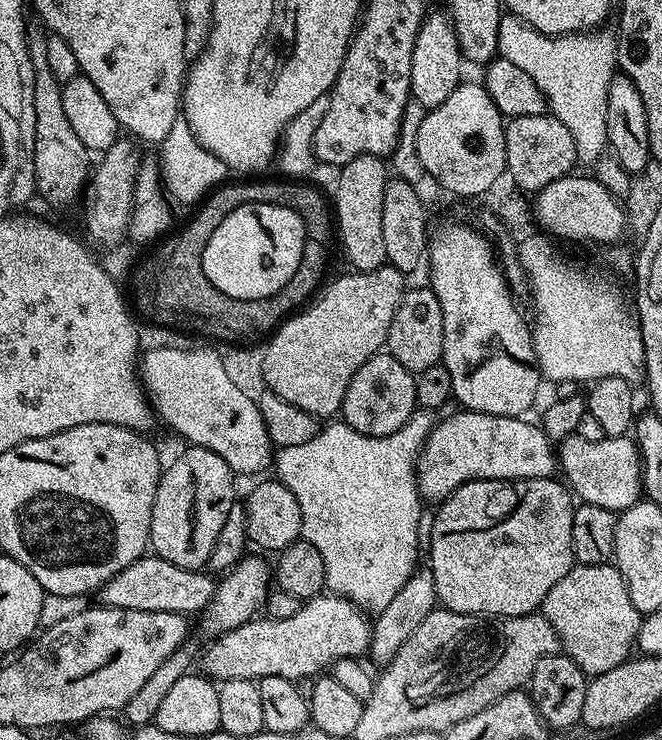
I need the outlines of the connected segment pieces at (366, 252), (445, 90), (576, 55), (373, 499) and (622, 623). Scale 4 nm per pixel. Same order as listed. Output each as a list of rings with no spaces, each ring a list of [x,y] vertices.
[[[359,156],[338,168],[340,177],[336,180],[334,224],[351,267],[358,272],[369,272],[388,264],[382,239],[382,202],[384,188],[390,179],[390,168],[384,164],[387,163],[379,156]]]
[[[429,11],[418,30],[418,38],[414,42],[414,54],[410,58],[410,90],[411,99],[421,104],[426,110],[442,106],[450,94],[462,83],[460,71],[466,67],[466,61],[460,55],[460,43],[456,37],[456,28],[447,11]]]
[[[511,14],[501,15],[498,26],[498,46],[496,47],[499,59],[514,62],[534,78],[538,90],[548,99],[548,112],[556,116],[559,122],[570,130],[576,143],[577,161],[581,165],[595,165],[605,155],[608,148],[606,134],[606,94],[610,94],[610,82],[618,75],[616,62],[617,37],[605,30],[589,30],[587,32],[567,32],[565,36],[547,36],[534,30],[525,20],[520,20]]]
[[[417,410],[413,412],[412,417],[398,429],[394,434],[389,436],[367,436],[366,434],[358,434],[358,430],[354,430],[349,424],[343,422],[328,422],[328,424],[317,431],[314,438],[310,438],[310,442],[305,442],[303,446],[286,446],[279,449],[274,456],[274,472],[275,479],[286,485],[290,490],[290,494],[294,494],[294,498],[298,498],[298,506],[302,510],[302,536],[303,539],[310,541],[318,550],[318,554],[322,554],[322,562],[326,566],[326,578],[324,579],[327,591],[337,596],[345,596],[347,600],[359,606],[359,608],[367,610],[369,613],[375,614],[389,605],[390,600],[398,594],[398,590],[406,585],[412,574],[418,568],[416,562],[416,551],[422,548],[422,532],[420,536],[420,504],[422,505],[422,497],[420,488],[416,484],[416,461],[420,459],[420,451],[424,448],[424,443],[428,440],[428,435],[438,423],[438,416],[432,410]]]
[[[615,563],[576,564],[554,586],[550,586],[550,594],[546,594],[542,605],[542,614],[554,626],[556,637],[560,640],[563,655],[571,658],[589,678],[606,674],[616,666],[628,660],[637,647],[636,635],[640,629],[642,613],[630,602],[630,594],[626,590],[626,582],[617,570]]]

